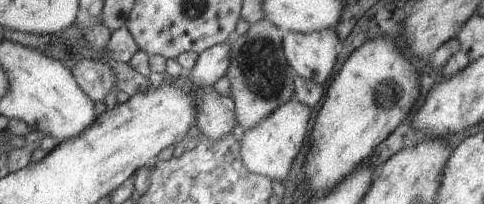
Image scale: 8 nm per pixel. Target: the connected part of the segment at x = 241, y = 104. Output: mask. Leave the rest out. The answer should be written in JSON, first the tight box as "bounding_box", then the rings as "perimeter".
{"bounding_box":[225,18,296,131],"perimeter":[[[262,18],[253,22],[243,34],[233,33],[228,40],[230,60],[225,68],[225,77],[229,80],[229,97],[233,100],[235,119],[244,131],[294,98],[292,81],[296,74],[287,64],[282,50],[283,33],[277,26]]]}

